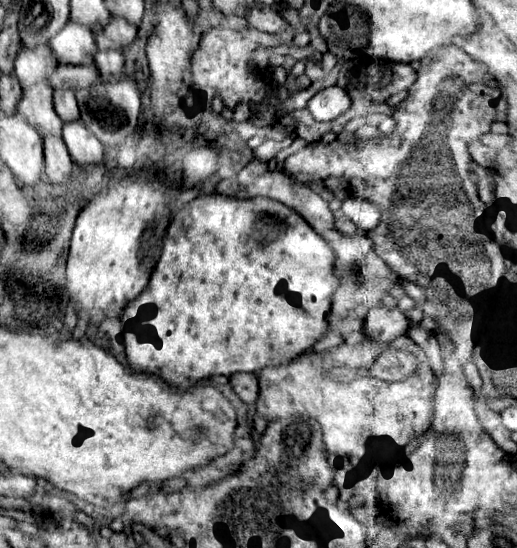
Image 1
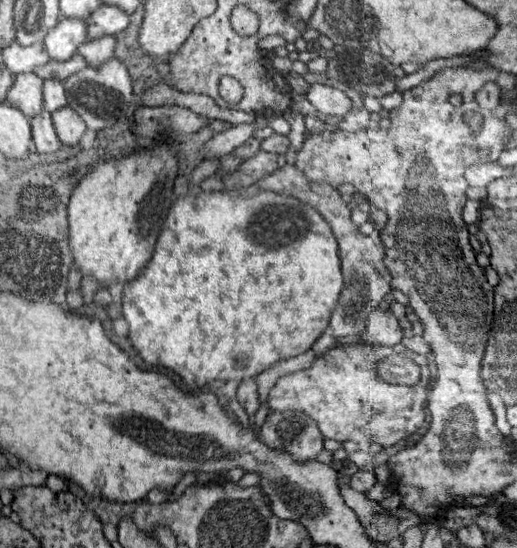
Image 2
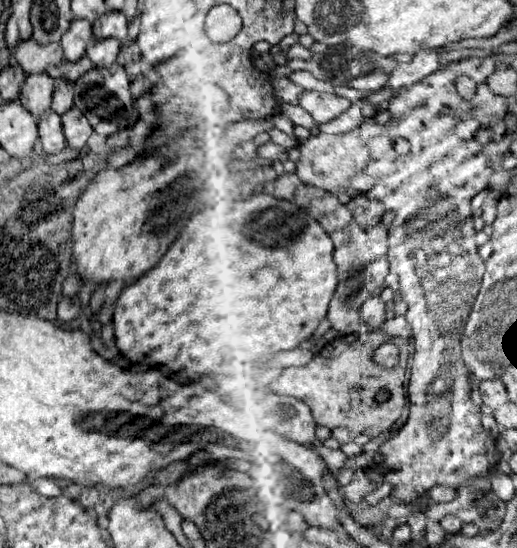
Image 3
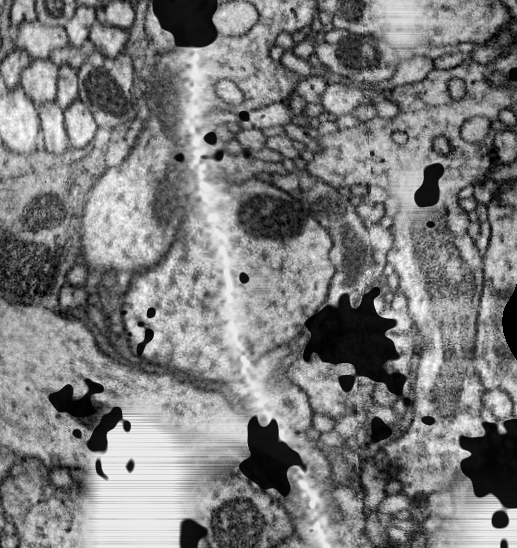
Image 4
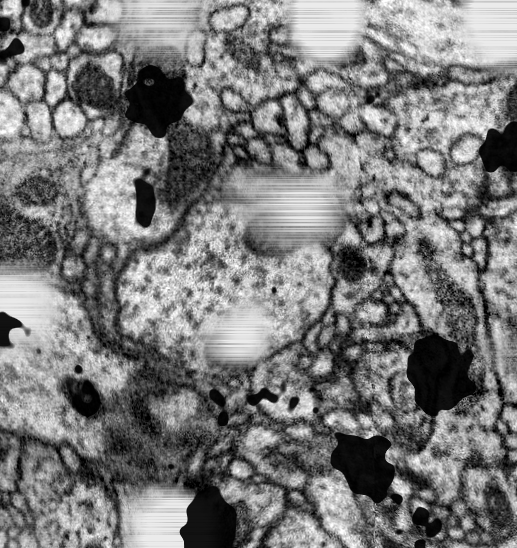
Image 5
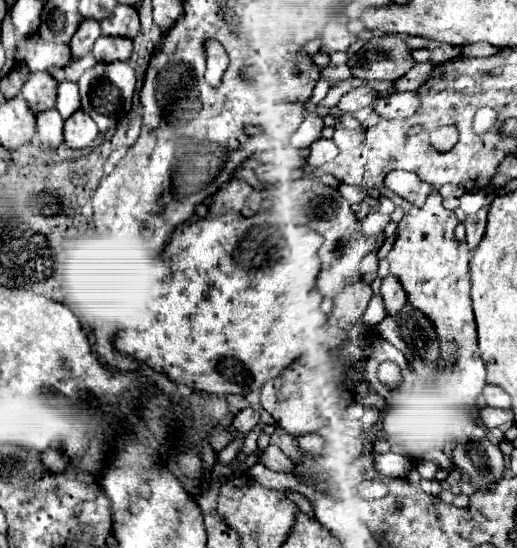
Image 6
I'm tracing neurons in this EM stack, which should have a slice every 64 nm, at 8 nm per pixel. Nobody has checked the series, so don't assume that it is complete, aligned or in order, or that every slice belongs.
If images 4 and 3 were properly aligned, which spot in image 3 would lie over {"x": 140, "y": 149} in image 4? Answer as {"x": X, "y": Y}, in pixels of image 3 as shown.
{"x": 140, "y": 151}

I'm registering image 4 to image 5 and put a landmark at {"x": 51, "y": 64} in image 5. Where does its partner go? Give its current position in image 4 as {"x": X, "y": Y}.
{"x": 63, "y": 51}

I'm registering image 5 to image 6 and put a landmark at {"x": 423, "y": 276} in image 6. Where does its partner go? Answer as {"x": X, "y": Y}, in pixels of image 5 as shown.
{"x": 435, "y": 291}

